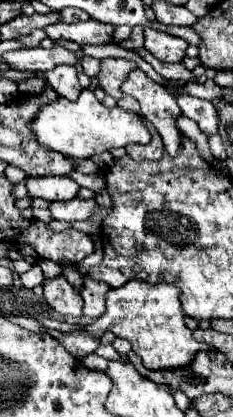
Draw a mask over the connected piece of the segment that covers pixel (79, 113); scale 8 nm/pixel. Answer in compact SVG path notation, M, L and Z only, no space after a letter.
M83 90L79 98L73 102L63 96L47 102L31 118L29 128L41 146L47 146L49 150L57 150L65 156L75 156L75 158L89 158L103 150L127 146L131 142L147 144L151 140L147 126L139 120L137 114L121 110L117 106L115 108L103 106L91 90Z

